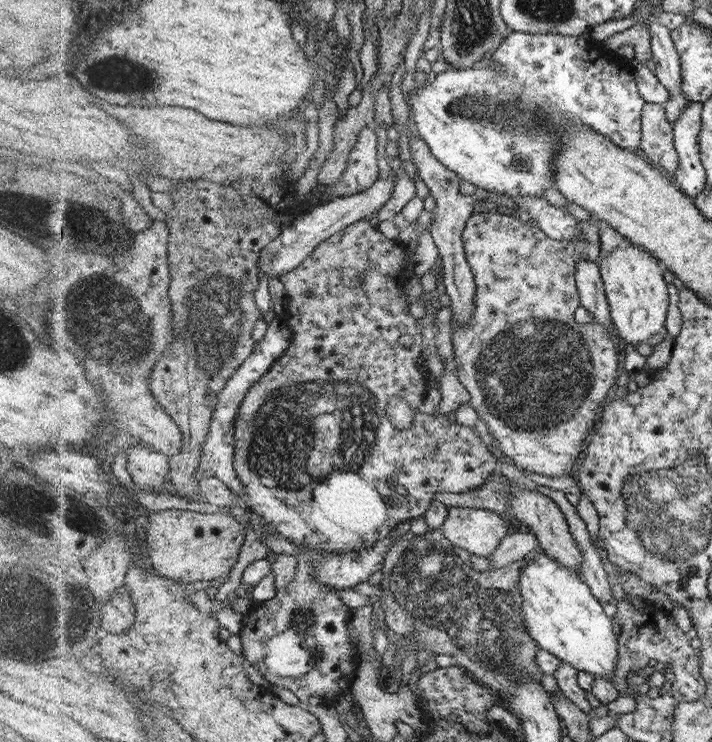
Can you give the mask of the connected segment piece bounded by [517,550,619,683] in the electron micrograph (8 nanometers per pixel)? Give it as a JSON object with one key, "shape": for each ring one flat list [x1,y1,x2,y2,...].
{"shape":[[543,550,533,552,527,557,528,563,521,568,517,587,523,596,523,615,530,636,543,651,556,655,556,658,571,664,577,671,589,672,595,678,606,679,612,683,616,667,619,666,619,640,616,640,612,620,604,614,602,604,590,594,590,588,580,580,579,571,560,565,551,554,546,554]]}

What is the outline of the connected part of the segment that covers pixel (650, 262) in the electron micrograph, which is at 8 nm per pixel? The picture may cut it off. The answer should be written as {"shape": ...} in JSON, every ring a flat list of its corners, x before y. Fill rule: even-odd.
{"shape":[[632,244,607,252,598,262,610,318,619,336,628,345,645,344,652,336,664,330,668,310,668,288,656,259,646,248]]}

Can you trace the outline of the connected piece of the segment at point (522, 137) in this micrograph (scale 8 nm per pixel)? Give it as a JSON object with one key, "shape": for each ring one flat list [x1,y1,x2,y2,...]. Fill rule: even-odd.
{"shape":[[512,31,511,35,496,49,491,59,495,60,495,63,487,67,472,66,467,69,451,70,448,68,444,72,436,71,425,84,418,85,415,89,408,91,408,100,412,104,414,120,420,136,428,145,431,153,444,166,447,166,448,170,462,176,462,180,471,182,482,190,489,190,490,192,496,192,496,194,506,194,513,201,520,194,540,197,548,194,549,188,555,184,553,160,555,160,557,152,557,130,561,130,563,124,583,124,594,132,603,134,616,145,619,145,620,148,631,151,636,150,641,145,643,138,642,112,643,106,647,102,638,93,636,76,632,74,629,65,630,60,622,59,622,56,619,56,617,52,612,52,603,45,585,45,585,36,533,35]]}

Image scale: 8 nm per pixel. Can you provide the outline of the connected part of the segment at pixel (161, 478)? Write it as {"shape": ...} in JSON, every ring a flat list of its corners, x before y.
{"shape":[[140,443,128,448,126,454,127,471,132,480,145,488,174,492,169,456]]}

